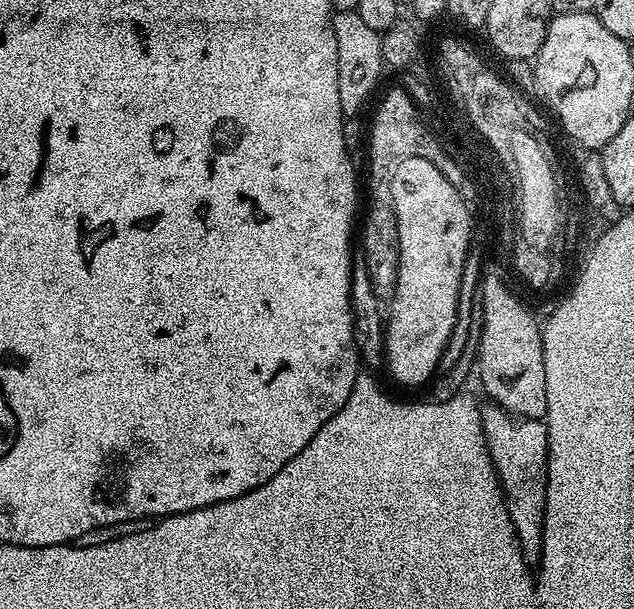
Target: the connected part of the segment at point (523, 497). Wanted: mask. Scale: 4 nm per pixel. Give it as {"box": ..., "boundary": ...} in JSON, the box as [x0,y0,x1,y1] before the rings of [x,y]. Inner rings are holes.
{"box":[480,406,548,565],"boundary":[[[495,406],[485,407],[480,413],[480,421],[484,427],[484,443],[488,445],[488,453],[496,467],[506,510],[524,559],[529,565],[539,565],[548,485],[548,425],[540,418],[513,418],[503,408]]]}

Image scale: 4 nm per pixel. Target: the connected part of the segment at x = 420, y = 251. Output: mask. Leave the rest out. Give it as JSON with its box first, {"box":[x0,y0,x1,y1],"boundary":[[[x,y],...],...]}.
{"box":[386,161,467,384],"boundary":[[[423,161],[401,162],[395,171],[394,180],[390,182],[388,195],[392,202],[393,213],[396,215],[397,240],[396,246],[400,248],[400,257],[397,266],[397,286],[396,293],[392,296],[390,307],[386,312],[386,368],[392,371],[392,376],[400,384],[424,384],[436,372],[436,367],[440,364],[440,359],[445,359],[448,344],[452,341],[452,331],[456,329],[456,311],[458,310],[458,290],[459,283],[459,261],[463,259],[464,243],[467,240],[467,219],[465,218],[464,207],[457,200],[455,192],[451,192],[450,186],[445,185],[440,173],[436,172],[432,165]]]}

